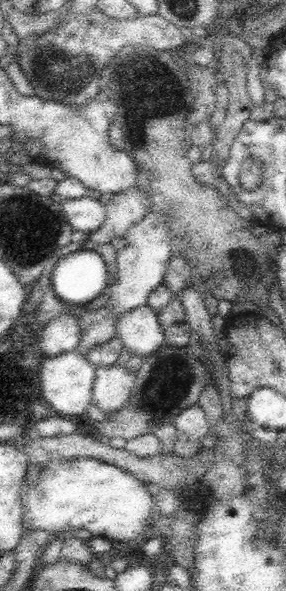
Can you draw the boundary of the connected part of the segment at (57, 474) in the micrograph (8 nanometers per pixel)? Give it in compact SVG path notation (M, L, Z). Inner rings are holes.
M75 457L75 459L49 459L46 462L43 462L41 465L37 465L40 469L40 472L37 475L32 474L32 468L30 475L27 476L27 479L24 481L21 487L21 493L19 493L20 504L22 509L22 516L20 517L21 525L24 528L24 531L33 531L37 529L44 529L50 534L56 534L61 536L69 536L70 532L75 529L87 529L92 535L105 535L107 539L111 541L119 541L125 543L133 543L137 535L141 535L145 529L147 529L147 519L155 511L154 500L152 498L153 494L149 493L148 486L137 481L133 475L125 472L123 469L116 467L116 465L107 465L103 461L97 461L93 457Z

